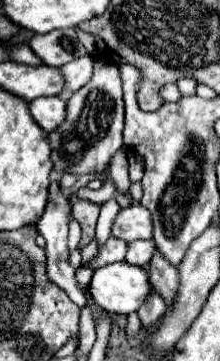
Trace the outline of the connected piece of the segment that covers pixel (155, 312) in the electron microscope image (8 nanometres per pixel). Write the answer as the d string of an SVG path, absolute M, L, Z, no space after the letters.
M153 291L149 297L147 297L147 301L137 309L137 315L139 315L139 319L141 319L141 325L143 325L143 329L151 329L153 325L157 325L161 319L163 319L163 315L167 313L167 305L165 305L165 301Z

